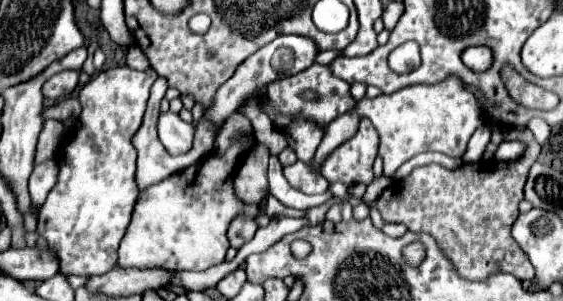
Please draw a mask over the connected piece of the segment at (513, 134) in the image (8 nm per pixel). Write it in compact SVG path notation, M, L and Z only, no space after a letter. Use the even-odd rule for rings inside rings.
M525 126L505 130L505 140L525 144L519 158L509 162L481 160L475 164L463 164L455 170L447 170L437 164L415 168L405 180L393 182L375 200L375 206L385 222L399 222L411 232L431 234L439 250L443 250L455 266L457 274L469 282L481 282L497 272L509 272L519 280L531 280L535 276L535 268L531 266L527 254L511 236L511 226L519 216L517 206L523 200L527 172L537 160L541 146Z

